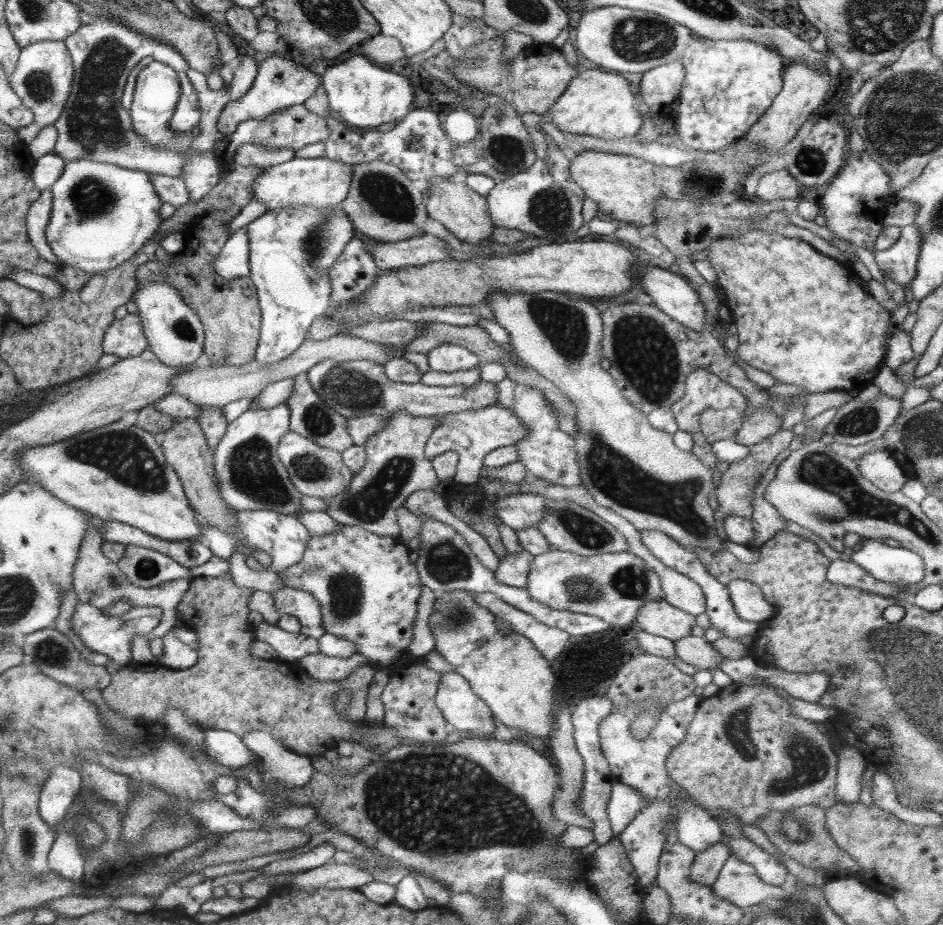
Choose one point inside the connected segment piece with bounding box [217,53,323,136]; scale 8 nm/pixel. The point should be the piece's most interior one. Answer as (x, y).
(282, 80)

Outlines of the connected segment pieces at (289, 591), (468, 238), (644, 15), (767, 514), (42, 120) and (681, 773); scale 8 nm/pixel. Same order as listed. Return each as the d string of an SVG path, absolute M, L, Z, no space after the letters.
M290 587L272 591L271 594L281 615L290 614L298 618L300 633L314 639L319 639L325 633L322 628L322 609L313 594Z
M447 179L439 186L441 189L433 191L430 187L426 194L427 216L441 222L458 240L480 246L483 242L492 240L495 224L490 218L486 199L474 192L468 185L452 184Z
M606 6L586 12L576 28L574 46L581 58L608 68L612 73L646 72L667 62L679 60L684 67L685 81L680 91L676 135L686 146L704 154L730 148L738 138L764 114L774 97L783 87L783 74L788 67L786 59L774 48L750 40L706 40L696 36L689 28L655 12L644 12L620 6Z
M791 447L785 448L776 456L774 462L772 462L772 466L762 475L762 478L758 481L754 489L751 500L753 515L750 521L753 524L755 537L753 538L753 542L749 542L749 548L754 547L758 549L759 546L762 546L764 542L770 540L777 532L782 531L787 523L787 520L783 519L780 513L775 512L771 504L764 499L764 493L766 487L776 477L776 472L780 464L782 464L782 461L790 455L790 451Z
M43 40L22 48L9 83L23 105L33 112L33 121L16 130L19 140L29 145L41 129L53 125L60 118L70 96L74 76L73 62L64 41Z
M739 684L736 689L720 689L716 695L702 698L684 740L670 751L666 770L668 776L713 817L732 812L740 817L740 822L754 826L756 820L768 812L790 812L804 805L828 807L837 803L838 755L833 740L820 731L816 721L792 713L788 701L771 686Z

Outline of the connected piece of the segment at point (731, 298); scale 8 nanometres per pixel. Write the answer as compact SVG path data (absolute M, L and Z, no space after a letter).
M753 228L743 234L733 234L732 236L721 236L720 240L711 242L707 246L708 259L720 286L724 288L726 299L724 304L734 314L733 323L736 324L736 332L738 332L737 341L740 343L736 355L747 363L748 365L770 374L776 383L784 383L789 385L796 385L803 388L807 394L818 394L828 391L842 391L850 392L850 390L857 390L860 392L869 384L873 384L876 374L880 372L880 368L884 366L886 358L886 336L892 335L892 324L890 321L891 313L884 309L882 305L874 299L872 294L867 293L860 284L860 277L852 266L848 266L845 262L834 260L830 256L824 256L823 253L818 252L812 248L811 244L800 240L799 238L788 238L776 232L765 232L765 230L758 230Z

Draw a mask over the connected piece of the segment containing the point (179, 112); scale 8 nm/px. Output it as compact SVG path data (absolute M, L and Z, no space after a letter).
M177 71L177 75L181 84L181 95L174 114L169 120L169 129L178 135L190 134L192 128L197 126L201 119L199 102L192 83L186 77L186 71Z

